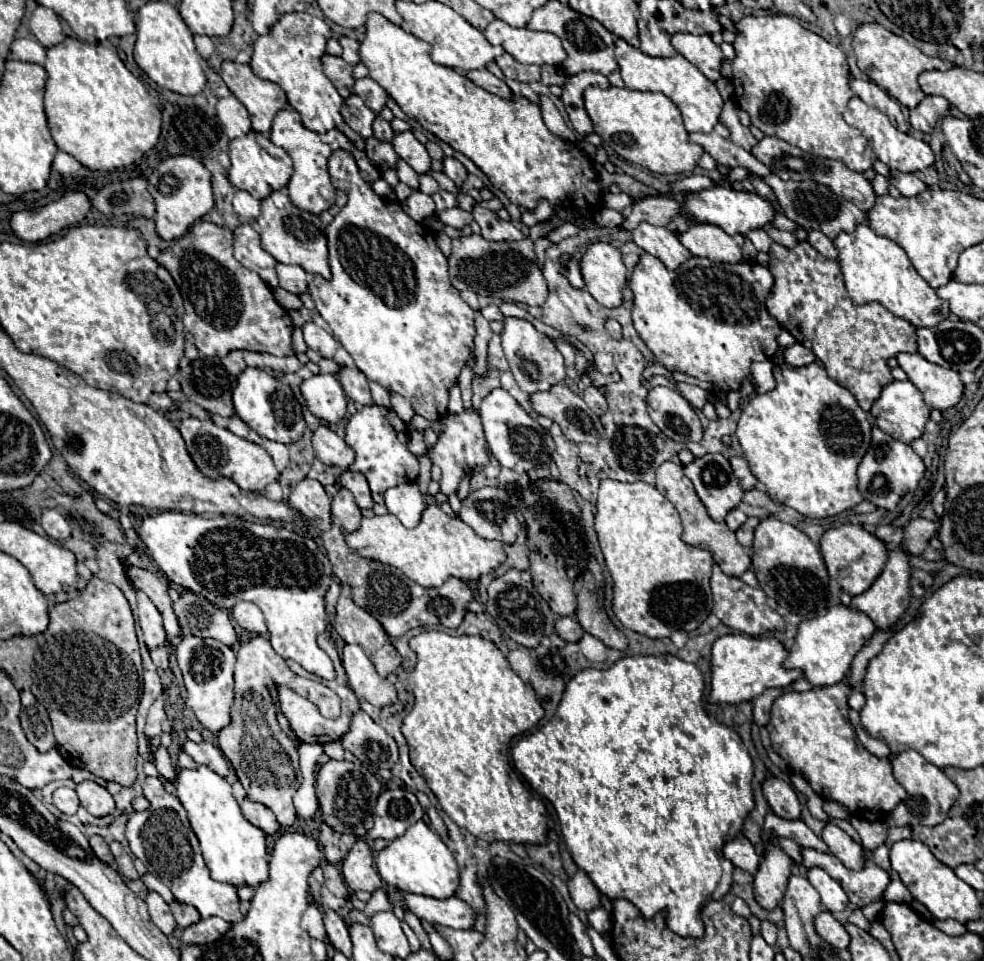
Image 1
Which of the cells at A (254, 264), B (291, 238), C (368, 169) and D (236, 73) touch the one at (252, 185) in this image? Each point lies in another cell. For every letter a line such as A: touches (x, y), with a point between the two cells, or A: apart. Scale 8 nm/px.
A: apart
B: touches (272, 191)
C: touches (288, 155)
D: touches (259, 132)

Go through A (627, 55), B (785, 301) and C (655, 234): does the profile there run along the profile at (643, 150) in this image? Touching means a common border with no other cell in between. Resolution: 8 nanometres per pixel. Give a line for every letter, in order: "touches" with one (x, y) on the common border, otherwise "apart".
A: touches (668, 99)
B: apart
C: apart

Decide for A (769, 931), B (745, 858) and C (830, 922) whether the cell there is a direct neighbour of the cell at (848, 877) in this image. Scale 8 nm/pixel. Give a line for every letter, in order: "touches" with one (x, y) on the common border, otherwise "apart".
A: apart
B: apart
C: apart

